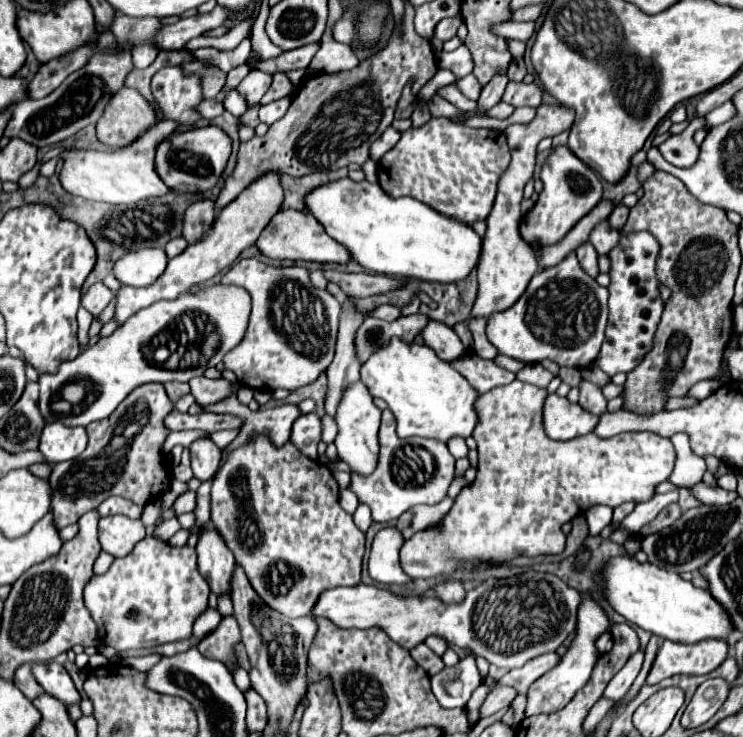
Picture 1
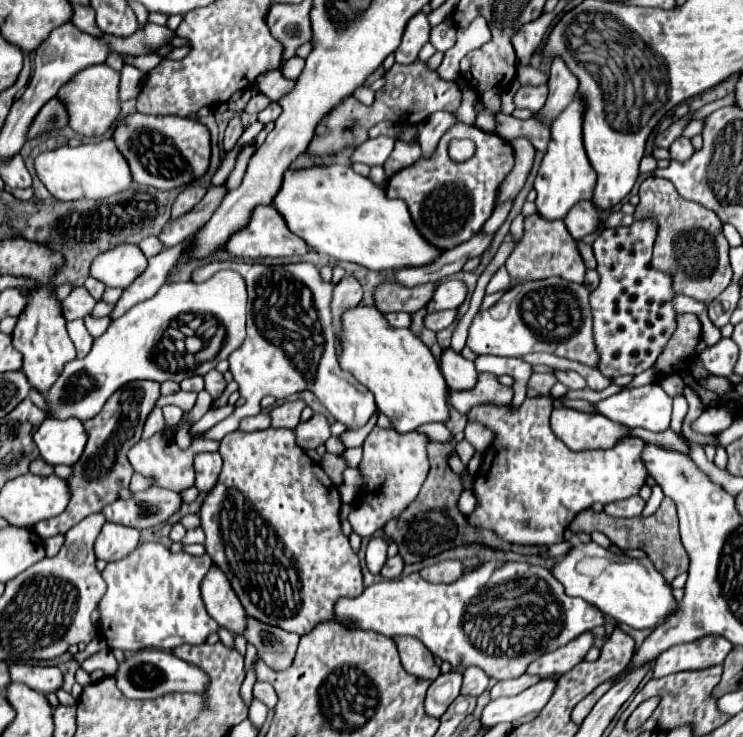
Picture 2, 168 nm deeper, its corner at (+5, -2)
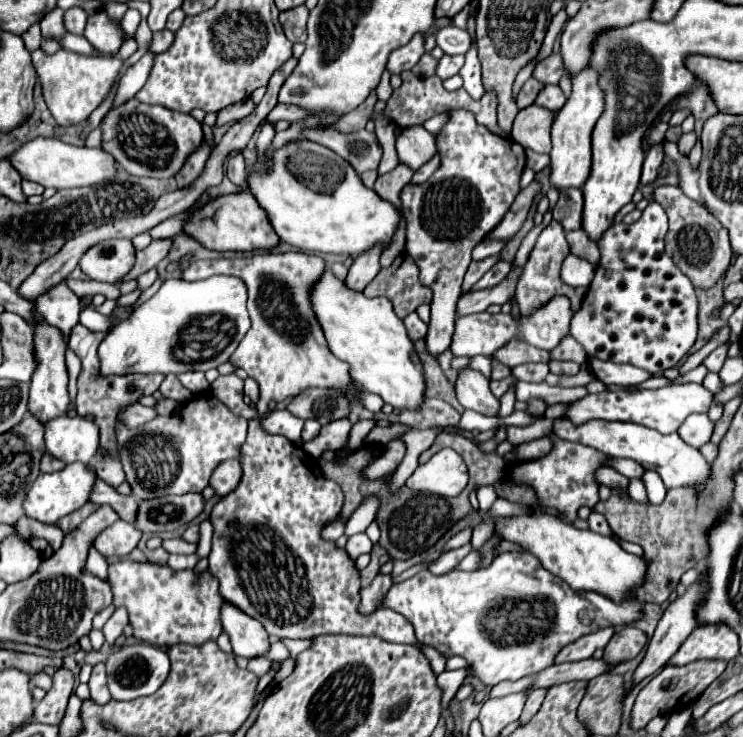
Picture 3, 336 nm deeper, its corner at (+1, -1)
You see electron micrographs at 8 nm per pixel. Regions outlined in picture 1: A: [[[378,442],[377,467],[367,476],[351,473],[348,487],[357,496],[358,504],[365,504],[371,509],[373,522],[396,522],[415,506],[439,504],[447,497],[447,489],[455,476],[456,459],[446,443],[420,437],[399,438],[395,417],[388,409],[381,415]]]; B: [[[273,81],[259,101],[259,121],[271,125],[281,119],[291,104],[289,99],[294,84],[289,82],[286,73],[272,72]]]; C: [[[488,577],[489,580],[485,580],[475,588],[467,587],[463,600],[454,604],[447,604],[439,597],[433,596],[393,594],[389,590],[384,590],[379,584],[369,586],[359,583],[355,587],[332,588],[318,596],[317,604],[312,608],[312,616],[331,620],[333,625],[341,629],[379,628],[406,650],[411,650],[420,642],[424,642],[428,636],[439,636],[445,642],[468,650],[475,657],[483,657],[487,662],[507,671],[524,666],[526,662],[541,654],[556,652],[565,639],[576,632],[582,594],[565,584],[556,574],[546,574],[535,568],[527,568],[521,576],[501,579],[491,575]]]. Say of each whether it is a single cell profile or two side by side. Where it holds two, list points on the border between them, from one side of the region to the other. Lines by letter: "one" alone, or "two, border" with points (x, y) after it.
A: one
B: two, border (288, 97), (281, 97), (275, 101), (264, 103), (261, 106)
C: one

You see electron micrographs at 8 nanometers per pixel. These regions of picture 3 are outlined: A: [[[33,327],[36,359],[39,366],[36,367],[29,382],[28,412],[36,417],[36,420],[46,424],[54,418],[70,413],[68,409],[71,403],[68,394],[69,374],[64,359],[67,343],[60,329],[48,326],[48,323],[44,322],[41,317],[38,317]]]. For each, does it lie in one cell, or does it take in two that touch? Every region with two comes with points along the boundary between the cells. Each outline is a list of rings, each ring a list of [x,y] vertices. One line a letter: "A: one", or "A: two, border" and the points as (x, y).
A: one

